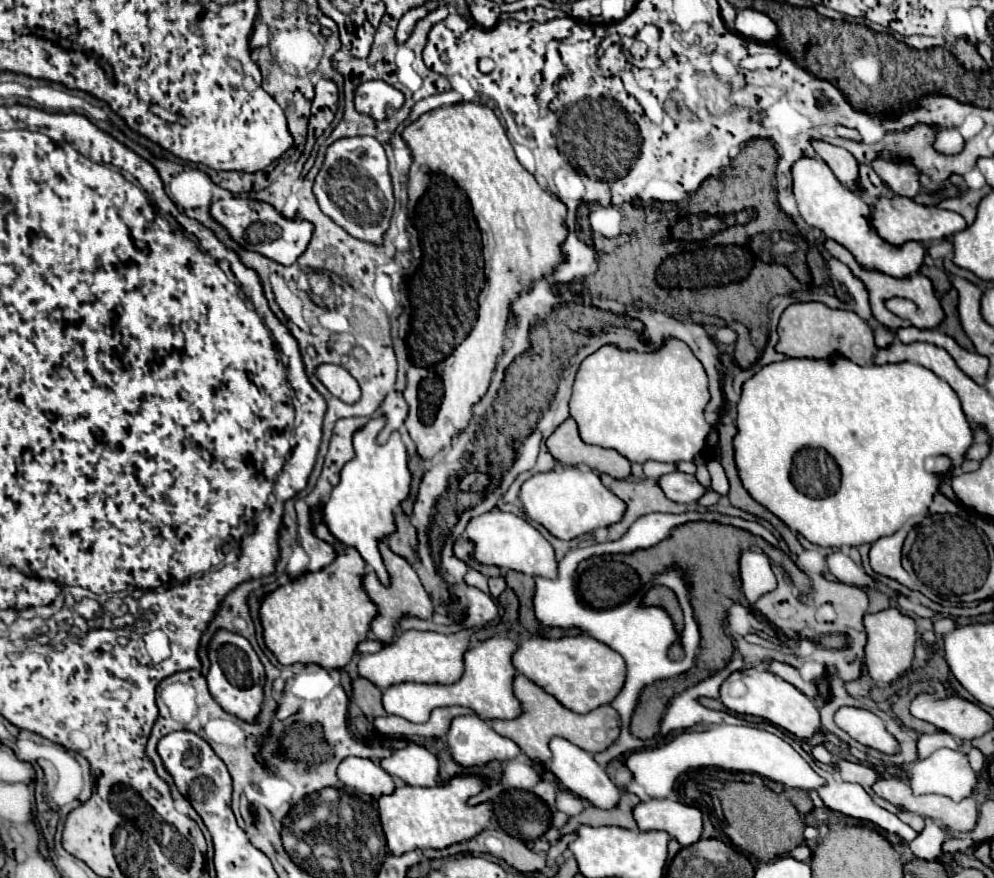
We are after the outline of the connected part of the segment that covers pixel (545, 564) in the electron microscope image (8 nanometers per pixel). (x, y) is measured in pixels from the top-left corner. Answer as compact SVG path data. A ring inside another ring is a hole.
M497 508L471 518L465 526L465 538L475 544L473 558L481 564L493 564L499 568L517 570L529 576L543 576L555 578L557 576L557 562L553 554L553 546L541 536L541 532L531 526L525 518L519 518L511 512L501 512Z

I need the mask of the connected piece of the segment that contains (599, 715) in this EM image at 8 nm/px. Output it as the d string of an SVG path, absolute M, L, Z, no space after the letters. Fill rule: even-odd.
M515 674L513 678L513 692L515 692L515 698L521 702L521 716L513 720L489 720L489 724L497 734L513 740L531 760L549 762L551 752L547 744L553 736L563 736L565 740L573 742L579 748L585 748L591 754L605 750L619 736L619 724L621 724L619 714L609 704L599 706L587 714L571 712L521 674Z

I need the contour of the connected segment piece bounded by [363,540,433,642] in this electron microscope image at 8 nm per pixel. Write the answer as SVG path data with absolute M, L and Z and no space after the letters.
M381 540L381 546L379 546L379 552L383 556L383 562L387 566L387 572L389 572L389 578L391 578L391 584L389 586L383 586L377 578L363 578L363 590L367 592L367 596L371 598L371 602L379 608L377 610L377 616L371 624L371 630L375 634L377 640L381 642L389 642L393 638L393 632L395 632L395 624L397 620L403 616L403 614L411 614L411 616L419 616L419 618L431 618L433 614L433 604L431 604L431 598L429 594L425 592L417 572L413 566L409 566L409 562L405 562L405 558L393 554L389 550L389 546Z

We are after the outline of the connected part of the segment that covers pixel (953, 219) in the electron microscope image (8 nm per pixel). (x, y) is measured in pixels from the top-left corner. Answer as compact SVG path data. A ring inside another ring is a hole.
M897 194L879 196L879 200L875 202L875 208L869 216L869 222L883 240L887 240L889 244L895 244L895 246L901 246L909 240L929 244L929 242L949 238L951 234L967 228L963 216L959 216L957 212L949 212L939 206L921 206L921 204L913 202L911 198L901 198Z

